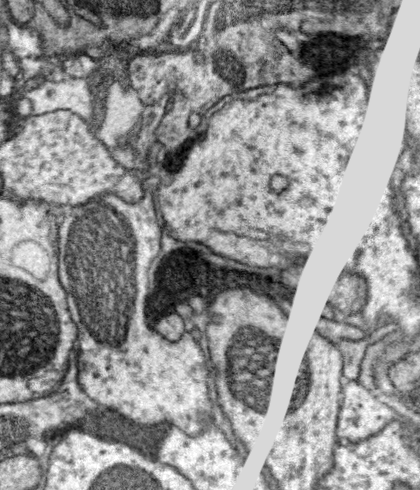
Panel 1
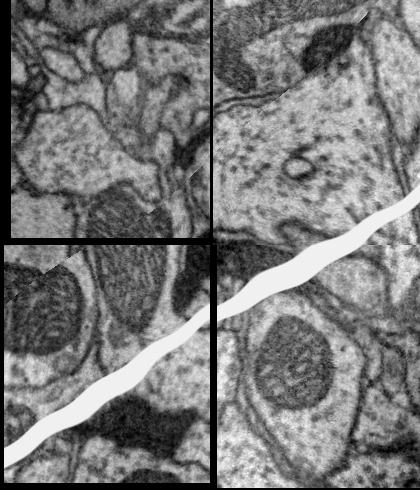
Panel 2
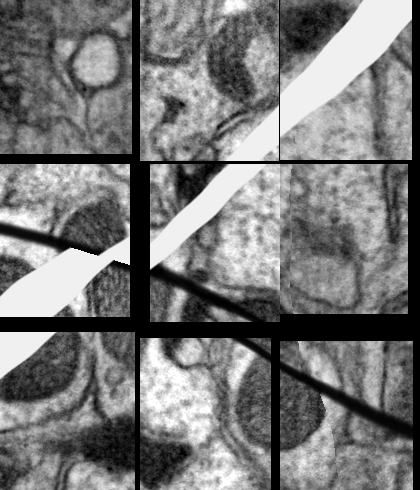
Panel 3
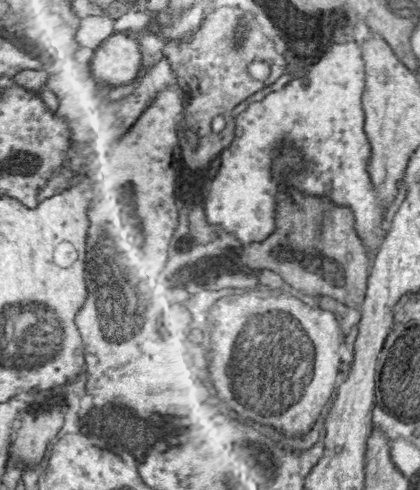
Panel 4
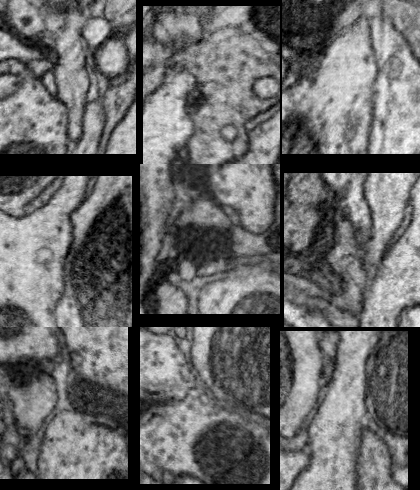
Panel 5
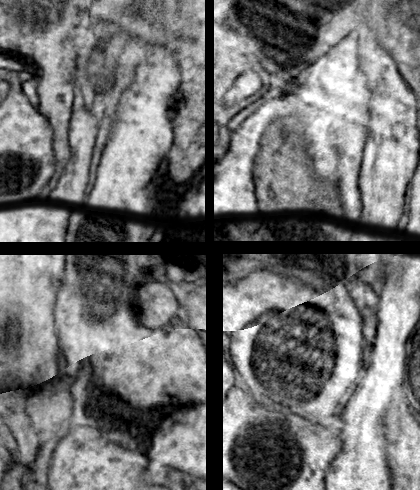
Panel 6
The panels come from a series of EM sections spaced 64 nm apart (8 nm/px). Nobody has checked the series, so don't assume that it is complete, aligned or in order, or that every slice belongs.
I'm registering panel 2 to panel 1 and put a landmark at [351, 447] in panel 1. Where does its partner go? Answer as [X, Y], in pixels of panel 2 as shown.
[368, 453]

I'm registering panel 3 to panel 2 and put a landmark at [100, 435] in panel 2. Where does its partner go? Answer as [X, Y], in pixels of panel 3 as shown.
[89, 459]

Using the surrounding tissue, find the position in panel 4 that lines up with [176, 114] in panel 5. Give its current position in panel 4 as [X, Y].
[174, 108]

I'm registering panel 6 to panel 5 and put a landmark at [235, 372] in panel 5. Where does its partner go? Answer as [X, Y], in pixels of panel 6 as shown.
[276, 375]

